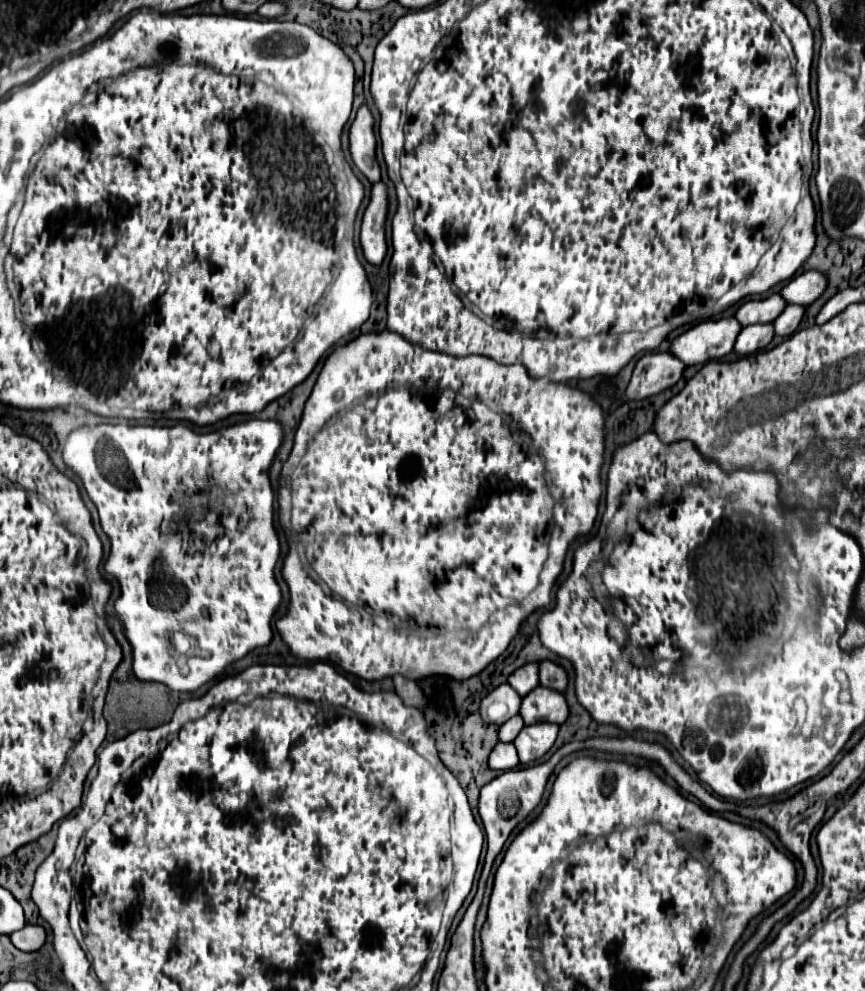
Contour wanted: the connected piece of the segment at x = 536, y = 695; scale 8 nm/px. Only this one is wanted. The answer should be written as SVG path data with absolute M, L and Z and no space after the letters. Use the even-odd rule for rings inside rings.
M535 687L529 695L523 697L519 715L523 717L525 725L533 723L563 723L569 717L569 707L565 697L559 691Z

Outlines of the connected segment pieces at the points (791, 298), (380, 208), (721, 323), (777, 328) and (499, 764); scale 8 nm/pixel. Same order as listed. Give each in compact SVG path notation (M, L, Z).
M805 271L793 277L779 295L785 299L787 305L809 305L825 291L825 275L817 271Z
M379 181L371 187L371 199L363 213L361 233L359 233L363 255L371 265L381 265L387 253L385 213L387 213L387 193L385 185Z
M733 317L703 321L675 337L669 353L673 353L683 365L709 363L733 351L737 331L741 331L741 325Z
M785 307L783 313L773 321L775 335L777 337L791 335L797 329L801 317L803 317L803 311L805 311L805 307Z
M497 743L489 755L489 767L499 769L499 771L507 771L517 765L519 765L519 757L517 757L513 743L503 743L503 745Z

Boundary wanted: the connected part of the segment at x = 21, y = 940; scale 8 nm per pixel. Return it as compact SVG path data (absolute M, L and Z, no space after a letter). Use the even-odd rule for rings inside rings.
M25 925L23 929L9 935L19 951L37 951L45 943L45 929L39 925Z

